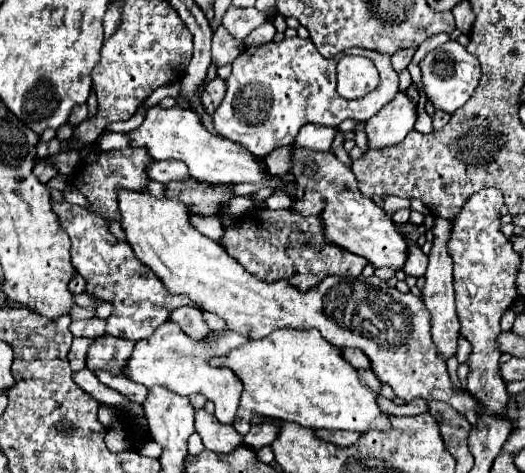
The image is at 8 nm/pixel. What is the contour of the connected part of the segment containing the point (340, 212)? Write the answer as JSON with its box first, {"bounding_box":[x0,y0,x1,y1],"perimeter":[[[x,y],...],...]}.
{"bounding_box":[289,146,407,270],"perimeter":[[[293,146],[289,174],[293,174],[295,178],[291,208],[297,210],[299,214],[321,216],[325,226],[325,238],[329,238],[329,242],[337,242],[337,246],[341,246],[343,250],[367,258],[367,262],[373,264],[375,268],[381,266],[391,266],[393,270],[403,268],[407,260],[405,238],[399,234],[391,216],[373,200],[365,198],[359,192],[349,166],[339,162],[333,152],[319,152]]]}

